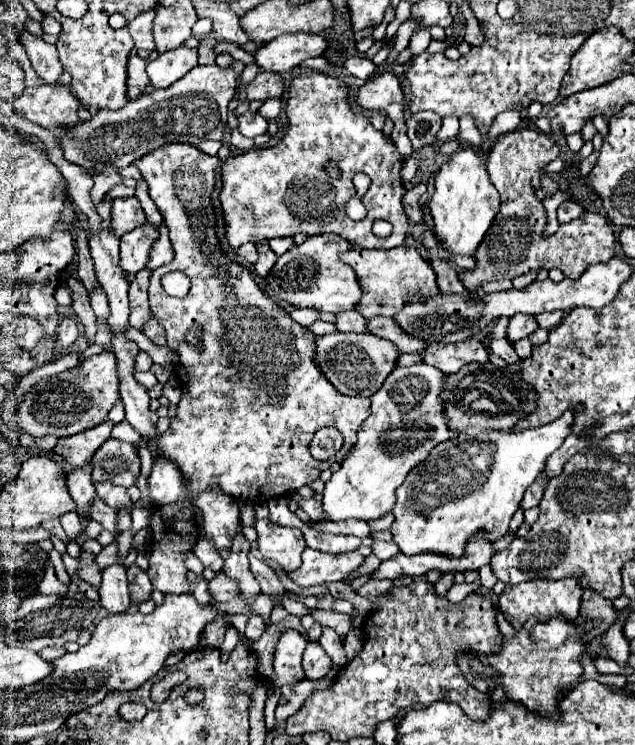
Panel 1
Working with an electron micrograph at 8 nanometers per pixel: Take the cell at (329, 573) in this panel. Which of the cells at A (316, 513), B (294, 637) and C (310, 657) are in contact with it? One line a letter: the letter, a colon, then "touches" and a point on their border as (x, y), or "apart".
A: apart
B: apart
C: apart

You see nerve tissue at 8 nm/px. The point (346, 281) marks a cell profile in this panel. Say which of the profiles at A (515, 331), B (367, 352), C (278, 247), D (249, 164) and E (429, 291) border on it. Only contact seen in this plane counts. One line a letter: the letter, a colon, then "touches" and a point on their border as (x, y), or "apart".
A: apart
B: apart
C: touches (286, 250)
D: touches (335, 234)
E: touches (355, 274)

